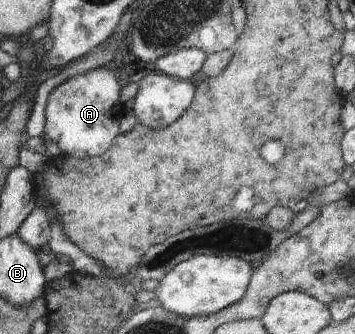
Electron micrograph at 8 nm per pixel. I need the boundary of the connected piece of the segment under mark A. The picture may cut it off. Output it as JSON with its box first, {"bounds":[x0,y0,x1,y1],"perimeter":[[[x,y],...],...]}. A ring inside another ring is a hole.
{"bounds":[45,67,127,159],"perimeter":[[[103,67],[65,79],[50,93],[45,105],[45,134],[64,155],[86,159],[102,155],[119,134],[120,119],[127,107],[120,102],[122,86],[112,71]]]}

